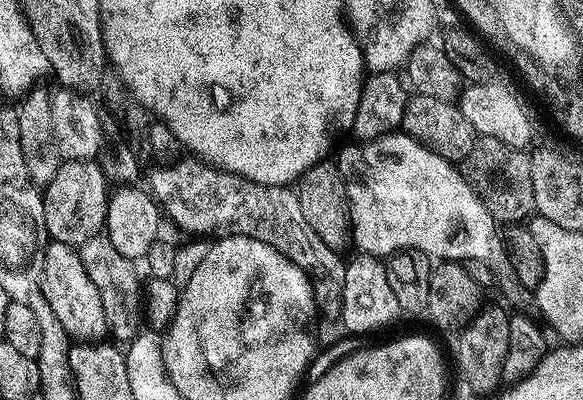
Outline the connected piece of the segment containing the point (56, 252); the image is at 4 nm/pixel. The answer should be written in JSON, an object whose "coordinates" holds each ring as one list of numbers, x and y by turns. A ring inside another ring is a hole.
{"coordinates":[[50,242,45,248,41,288,47,297,47,305,51,305,55,317,59,317,59,325,63,325,70,340,101,341,106,338,109,326,103,317,103,301,99,301,99,289,95,289,91,277,87,277,87,269,83,269,78,248]]}

